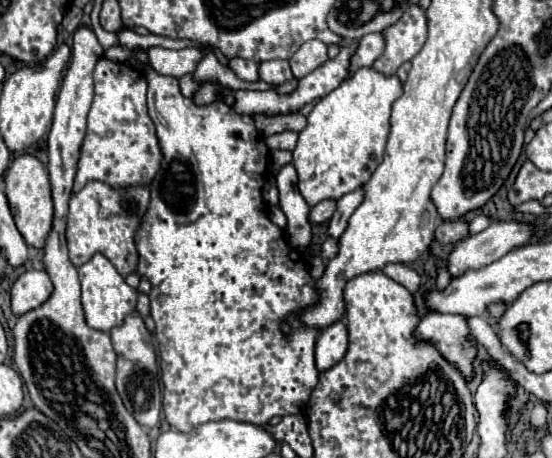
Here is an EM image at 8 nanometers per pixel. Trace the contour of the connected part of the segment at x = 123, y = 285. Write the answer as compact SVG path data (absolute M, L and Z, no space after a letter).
M96 253L88 263L78 267L78 275L82 283L84 317L92 329L108 333L110 329L122 325L122 321L136 309L138 291L124 281L124 277L114 269L114 265L102 253Z

